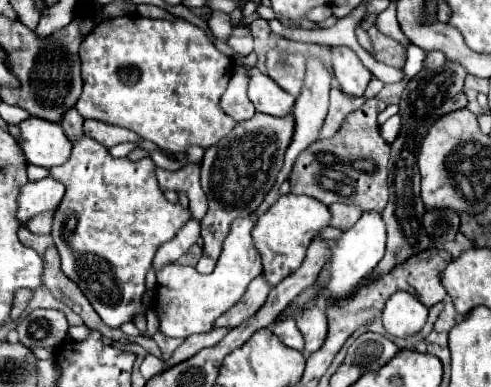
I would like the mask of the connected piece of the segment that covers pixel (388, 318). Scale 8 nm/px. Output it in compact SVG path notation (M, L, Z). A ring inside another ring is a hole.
M408 291L394 293L382 311L382 321L394 337L408 337L418 333L428 317L428 309Z

